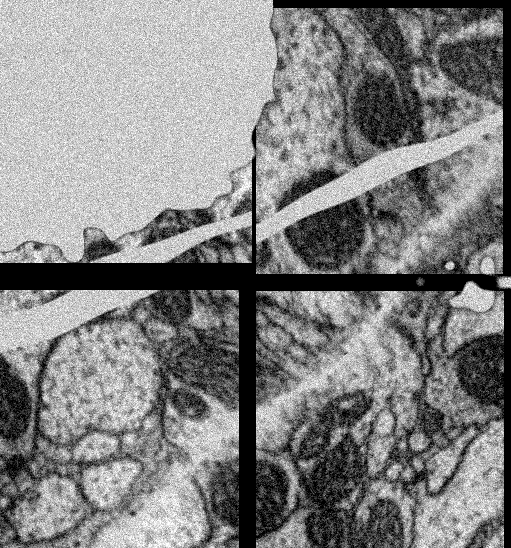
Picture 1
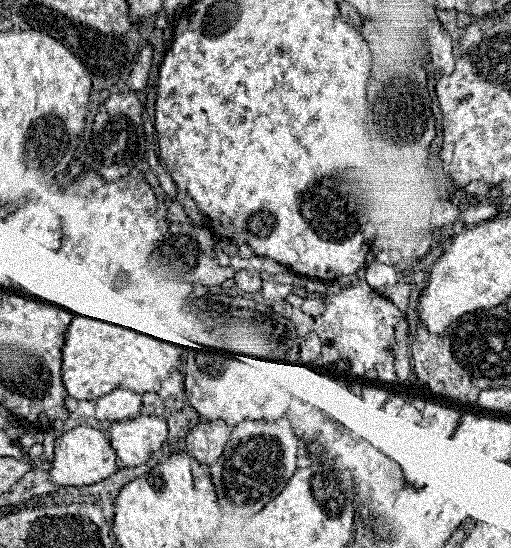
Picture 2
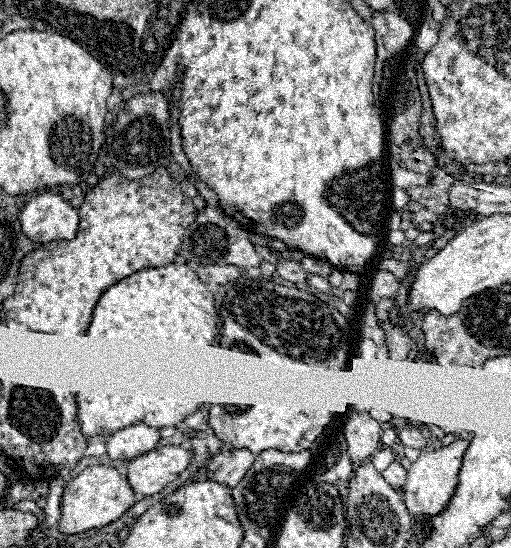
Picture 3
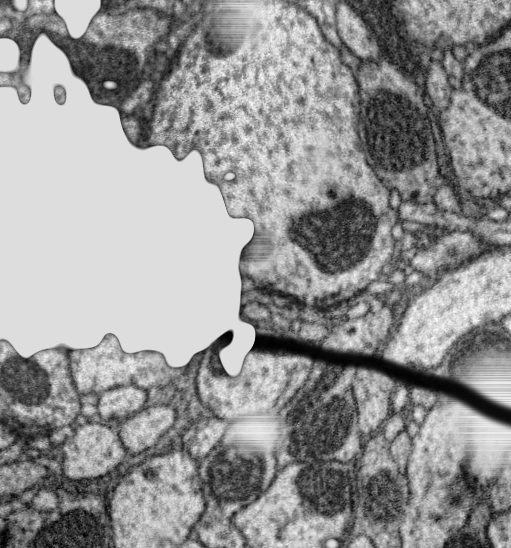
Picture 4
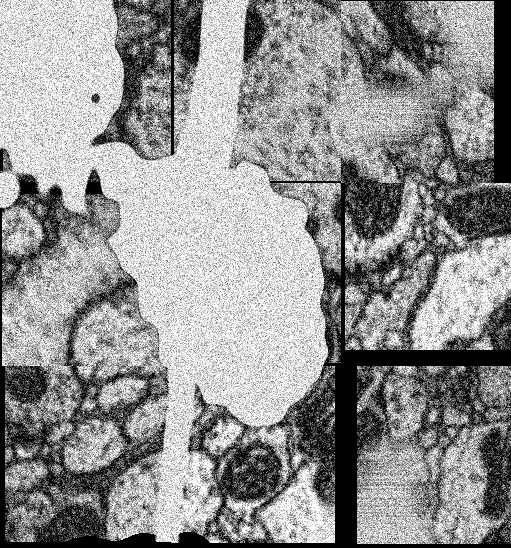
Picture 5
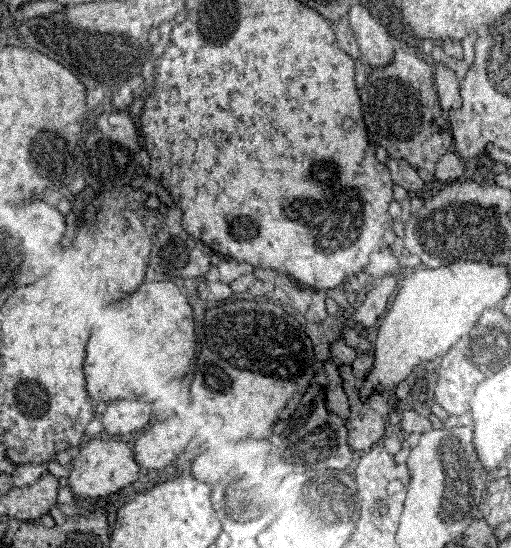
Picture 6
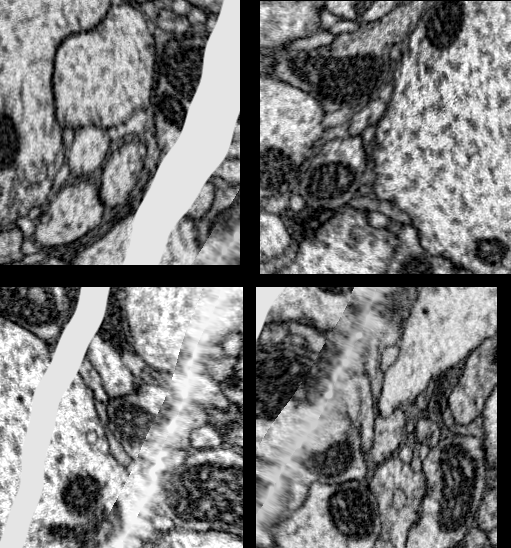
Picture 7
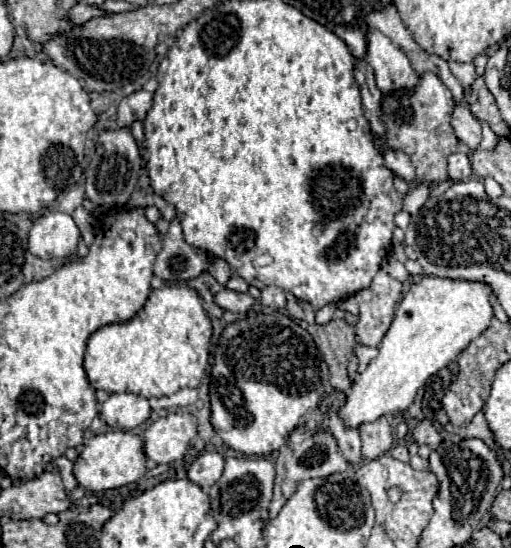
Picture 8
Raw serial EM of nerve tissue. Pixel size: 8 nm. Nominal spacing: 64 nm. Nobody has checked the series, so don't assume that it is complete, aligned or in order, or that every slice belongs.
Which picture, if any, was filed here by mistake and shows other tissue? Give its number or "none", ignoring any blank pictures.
none

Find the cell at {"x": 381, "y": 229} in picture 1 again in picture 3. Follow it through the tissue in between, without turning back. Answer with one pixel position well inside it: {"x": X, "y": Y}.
{"x": 402, "y": 178}

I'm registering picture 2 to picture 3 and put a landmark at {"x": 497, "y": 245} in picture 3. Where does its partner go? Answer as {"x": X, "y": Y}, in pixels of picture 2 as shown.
{"x": 482, "y": 262}

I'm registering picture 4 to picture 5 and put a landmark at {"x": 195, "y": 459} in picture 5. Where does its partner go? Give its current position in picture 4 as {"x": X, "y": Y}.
{"x": 178, "y": 464}

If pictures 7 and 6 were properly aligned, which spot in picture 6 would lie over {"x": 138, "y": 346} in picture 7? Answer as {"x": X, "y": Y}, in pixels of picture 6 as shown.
{"x": 404, "y": 17}

